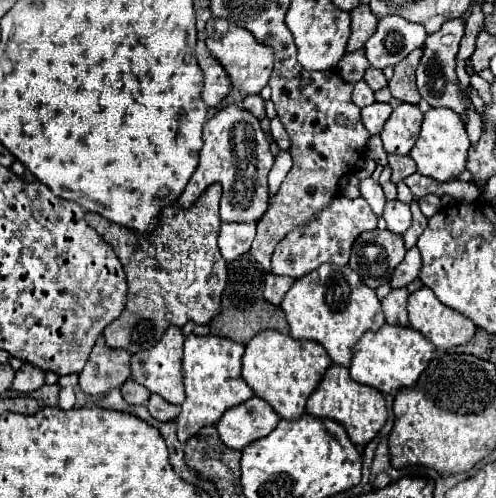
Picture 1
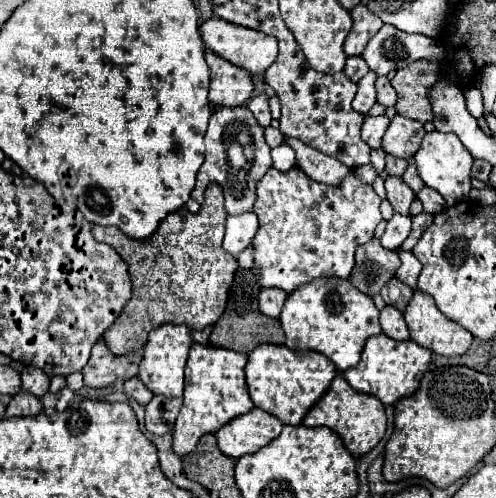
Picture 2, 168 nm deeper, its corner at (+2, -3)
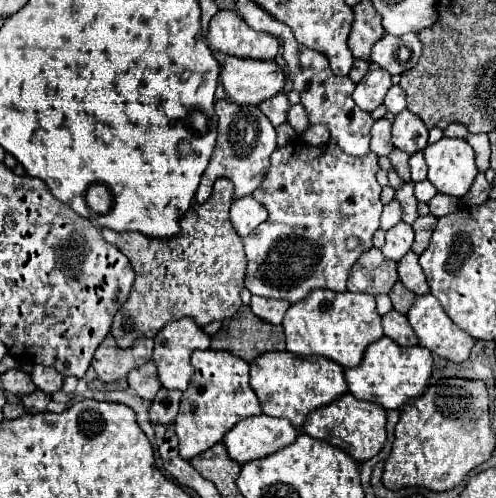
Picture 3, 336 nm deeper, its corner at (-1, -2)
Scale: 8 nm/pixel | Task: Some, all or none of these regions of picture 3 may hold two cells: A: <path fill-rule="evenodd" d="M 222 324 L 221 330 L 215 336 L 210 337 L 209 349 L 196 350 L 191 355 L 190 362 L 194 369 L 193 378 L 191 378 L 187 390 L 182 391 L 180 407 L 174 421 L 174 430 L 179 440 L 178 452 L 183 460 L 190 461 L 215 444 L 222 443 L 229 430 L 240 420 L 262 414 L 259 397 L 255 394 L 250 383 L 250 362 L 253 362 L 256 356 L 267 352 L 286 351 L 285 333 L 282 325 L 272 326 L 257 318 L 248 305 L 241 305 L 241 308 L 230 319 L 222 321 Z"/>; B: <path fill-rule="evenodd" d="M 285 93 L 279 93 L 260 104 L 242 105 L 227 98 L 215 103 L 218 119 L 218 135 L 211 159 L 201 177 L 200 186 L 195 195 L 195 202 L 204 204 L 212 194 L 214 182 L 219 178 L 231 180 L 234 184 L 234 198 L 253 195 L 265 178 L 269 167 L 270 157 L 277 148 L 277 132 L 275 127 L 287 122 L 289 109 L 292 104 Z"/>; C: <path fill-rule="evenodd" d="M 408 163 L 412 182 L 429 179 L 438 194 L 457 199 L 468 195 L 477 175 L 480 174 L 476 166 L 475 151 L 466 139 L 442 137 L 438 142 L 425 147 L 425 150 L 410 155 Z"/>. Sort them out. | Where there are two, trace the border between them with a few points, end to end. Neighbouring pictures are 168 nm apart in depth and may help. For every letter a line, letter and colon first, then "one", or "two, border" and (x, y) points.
A: two, border (209, 349), (229, 351), (249, 363)
B: two, border (258, 105), (260, 111), (275, 126)
C: two, border (422, 151), (421, 153), (427, 166), (428, 178)

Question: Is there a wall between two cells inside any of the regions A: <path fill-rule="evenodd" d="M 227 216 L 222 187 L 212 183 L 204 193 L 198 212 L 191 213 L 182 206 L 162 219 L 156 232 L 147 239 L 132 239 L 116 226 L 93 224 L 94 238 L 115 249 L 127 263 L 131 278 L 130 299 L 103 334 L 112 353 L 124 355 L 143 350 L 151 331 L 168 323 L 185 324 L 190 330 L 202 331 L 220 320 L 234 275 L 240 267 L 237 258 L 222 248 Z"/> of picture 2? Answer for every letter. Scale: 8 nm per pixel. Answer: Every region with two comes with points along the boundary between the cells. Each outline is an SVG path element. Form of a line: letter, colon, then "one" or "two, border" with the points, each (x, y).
A: one

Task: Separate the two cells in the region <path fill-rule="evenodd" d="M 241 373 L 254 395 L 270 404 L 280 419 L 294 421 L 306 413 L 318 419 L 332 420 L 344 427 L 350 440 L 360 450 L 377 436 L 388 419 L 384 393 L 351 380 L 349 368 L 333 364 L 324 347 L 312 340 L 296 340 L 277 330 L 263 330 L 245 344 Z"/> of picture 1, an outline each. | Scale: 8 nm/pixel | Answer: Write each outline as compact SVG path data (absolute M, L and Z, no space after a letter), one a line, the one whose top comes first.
M263 330L245 344L241 373L254 395L270 404L280 419L294 421L305 414L308 398L331 364L332 359L318 342L296 340L277 330Z
M332 363L316 390L308 398L305 413L341 424L354 445L362 450L386 424L388 410L384 399L383 392L351 380L349 368Z

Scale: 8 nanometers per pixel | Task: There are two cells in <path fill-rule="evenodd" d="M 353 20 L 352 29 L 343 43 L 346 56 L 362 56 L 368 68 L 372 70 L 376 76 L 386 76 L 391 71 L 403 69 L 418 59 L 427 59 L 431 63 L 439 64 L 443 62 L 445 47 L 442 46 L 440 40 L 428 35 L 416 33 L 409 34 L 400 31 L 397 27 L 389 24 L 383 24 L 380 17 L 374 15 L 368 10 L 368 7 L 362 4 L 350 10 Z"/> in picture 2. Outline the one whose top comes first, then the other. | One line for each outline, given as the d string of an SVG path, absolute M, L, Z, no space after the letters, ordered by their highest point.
M362 4L350 10L353 20L352 29L343 43L346 56L362 56L362 52L370 39L381 29L383 21Z
M383 24L376 35L366 44L362 52L362 58L364 58L368 68L372 70L376 76L386 76L391 71L403 69L403 67L411 65L412 62L418 59L427 59L431 61L431 63L438 65L444 61L444 54L445 47L442 46L440 40L437 38L428 37L428 35L420 33L404 33L404 31L400 31L397 27Z

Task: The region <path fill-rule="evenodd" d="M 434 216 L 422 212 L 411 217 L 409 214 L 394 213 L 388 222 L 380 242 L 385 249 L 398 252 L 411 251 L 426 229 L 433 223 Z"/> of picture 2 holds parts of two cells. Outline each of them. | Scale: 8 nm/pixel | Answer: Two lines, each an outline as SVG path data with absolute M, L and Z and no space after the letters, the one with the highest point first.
M426 212L419 213L419 215L412 217L411 232L408 238L404 240L404 243L402 243L401 251L412 252L412 249L414 249L416 243L420 241L423 233L432 225L433 219L434 216Z
M394 213L379 240L385 249L398 252L404 240L410 235L411 227L412 217L409 214Z

